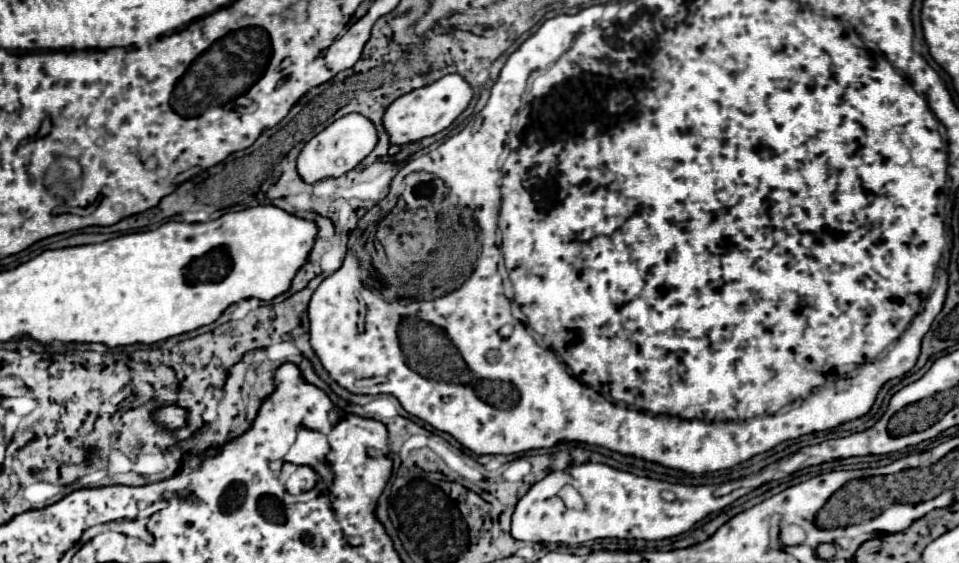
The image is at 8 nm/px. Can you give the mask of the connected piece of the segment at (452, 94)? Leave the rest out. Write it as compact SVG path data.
M446 74L444 78L440 78L428 86L416 88L412 92L400 96L398 100L394 100L384 114L384 126L390 134L392 144L416 142L416 140L434 136L438 132L442 132L444 128L448 128L466 110L470 100L472 100L472 88L466 82L466 78L460 74Z

